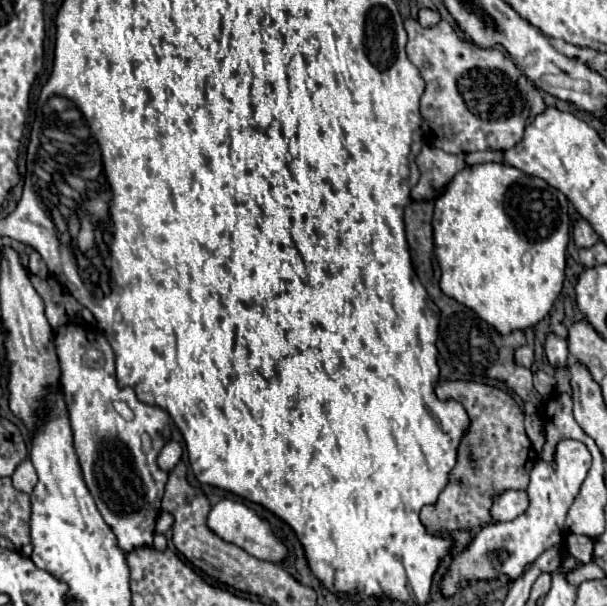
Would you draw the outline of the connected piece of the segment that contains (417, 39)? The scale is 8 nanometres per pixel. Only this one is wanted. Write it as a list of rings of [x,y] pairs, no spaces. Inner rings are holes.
[[[406,20],[408,32],[406,52],[426,80],[420,102],[424,142],[452,152],[506,150],[522,140],[528,124],[526,100],[520,94],[518,80],[522,72],[498,48],[474,50],[470,42],[462,42],[452,24],[440,20],[432,28],[422,28],[418,20]]]

